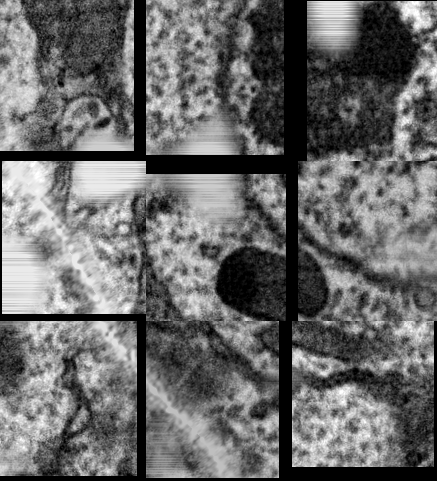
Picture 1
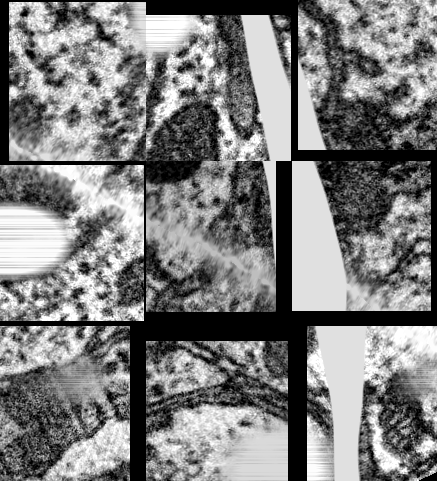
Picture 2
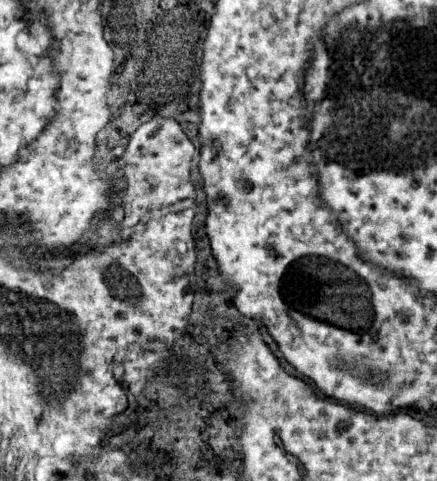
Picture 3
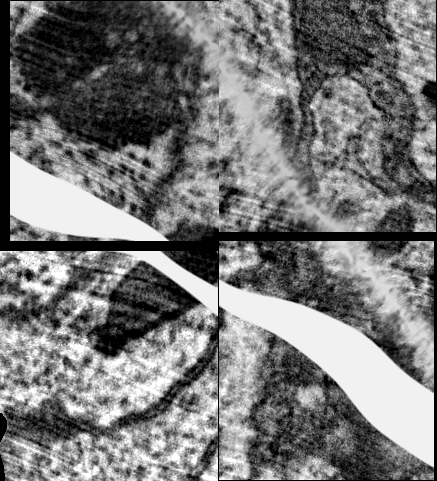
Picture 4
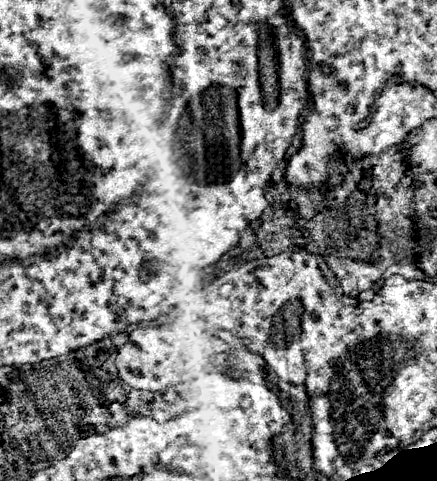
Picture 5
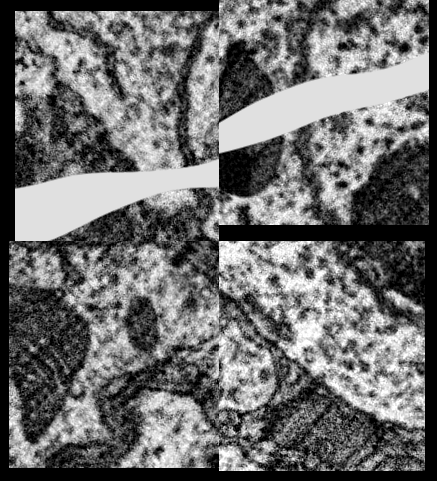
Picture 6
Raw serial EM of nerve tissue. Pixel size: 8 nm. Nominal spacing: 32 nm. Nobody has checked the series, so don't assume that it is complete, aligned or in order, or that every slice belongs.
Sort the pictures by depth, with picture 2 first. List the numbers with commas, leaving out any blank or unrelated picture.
2, 1, 5, 3, 6, 4

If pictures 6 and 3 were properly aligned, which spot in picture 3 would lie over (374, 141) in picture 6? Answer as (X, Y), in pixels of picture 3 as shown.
(410, 194)

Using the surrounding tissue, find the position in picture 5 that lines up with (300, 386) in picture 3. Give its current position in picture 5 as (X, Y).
(307, 124)

